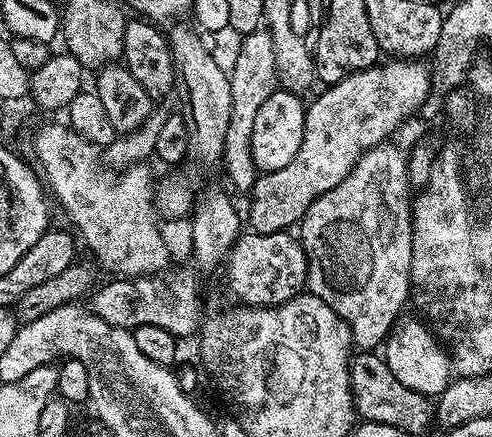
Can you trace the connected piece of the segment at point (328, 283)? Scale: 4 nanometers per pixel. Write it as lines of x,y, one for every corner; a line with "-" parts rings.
386,141
375,145
370,151
362,151
359,161
347,173
347,177
343,177
343,181
339,181
339,185
335,185
335,189
331,189
318,197
307,209
304,219
299,224
299,238
305,250
305,255
309,258
308,294
319,297
319,301
323,301
335,311
337,316
349,327
349,336
353,338
354,344
362,352
372,352
384,344
393,324
396,323
406,310
404,309
405,303
407,307
411,299
409,278
411,277
411,245
413,244
413,236
411,234
411,194
409,195
411,193
411,186
408,179
406,160
406,152
401,152
393,144
393,141

